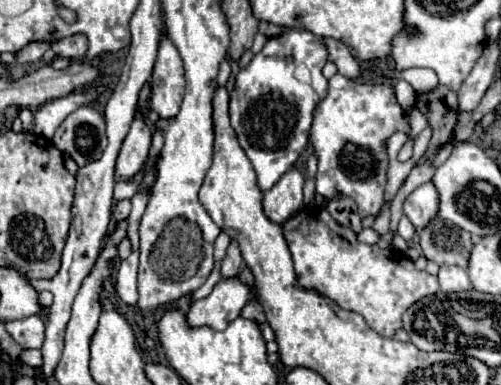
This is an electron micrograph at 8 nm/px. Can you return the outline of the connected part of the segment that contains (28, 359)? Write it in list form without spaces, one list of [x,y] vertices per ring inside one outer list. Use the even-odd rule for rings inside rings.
[[[40,349],[23,350],[19,358],[24,364],[29,366],[42,366],[42,354]]]

